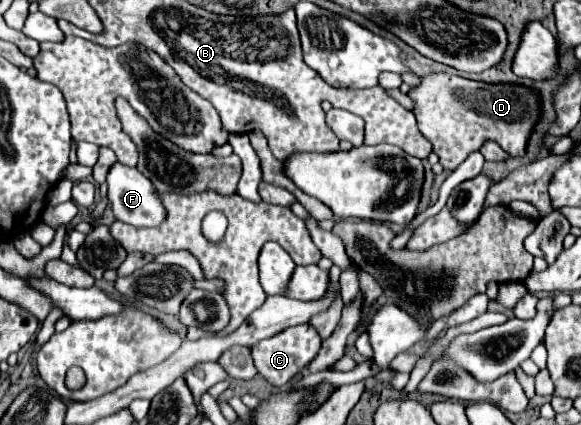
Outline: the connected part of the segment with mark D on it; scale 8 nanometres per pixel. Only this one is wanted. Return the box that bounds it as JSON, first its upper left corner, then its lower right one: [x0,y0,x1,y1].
[410,72,542,170]

